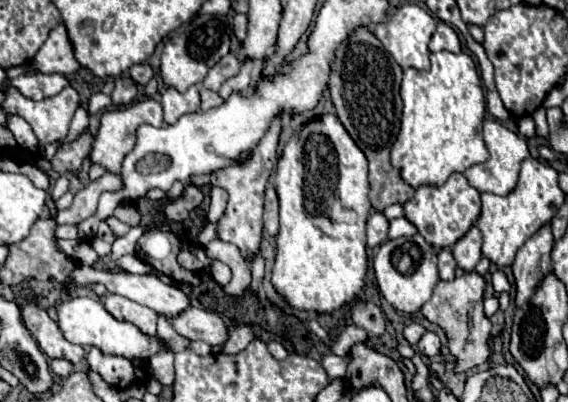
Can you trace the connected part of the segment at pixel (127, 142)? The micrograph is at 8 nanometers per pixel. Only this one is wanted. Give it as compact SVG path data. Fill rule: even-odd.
M145 98L141 102L135 102L131 106L125 106L125 108L119 108L119 110L109 110L109 112L103 112L101 116L101 126L99 126L99 132L95 136L95 142L93 142L93 148L89 152L89 160L93 164L99 164L103 166L105 170L109 170L111 174L121 174L121 164L123 164L123 158L133 150L135 146L135 132L141 124L151 124L151 126L163 126L163 110L161 110L161 104L153 98Z

